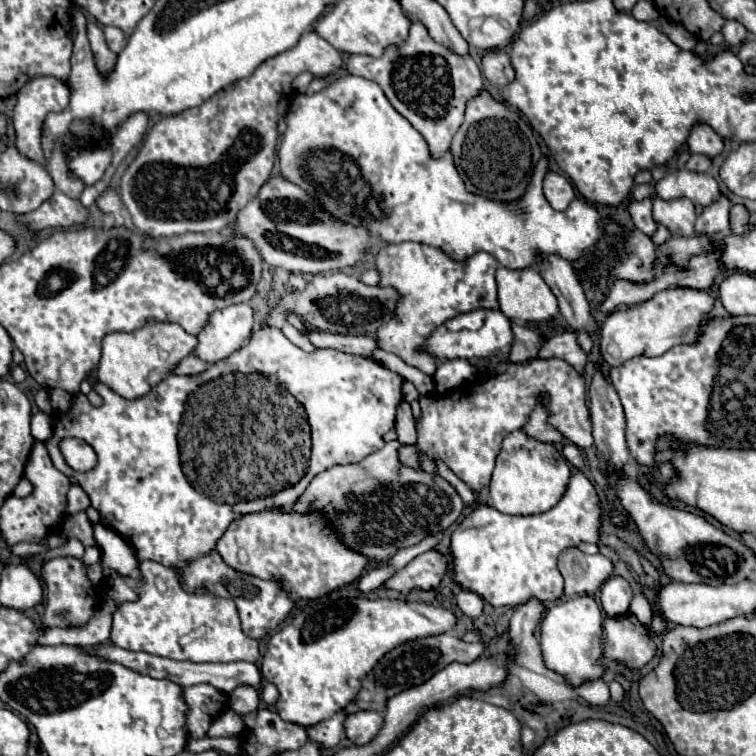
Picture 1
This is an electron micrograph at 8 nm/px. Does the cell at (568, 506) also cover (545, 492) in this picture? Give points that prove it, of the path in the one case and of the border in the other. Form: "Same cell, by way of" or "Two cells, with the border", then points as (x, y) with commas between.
Two cells, with the border (490, 503), (496, 510), (504, 514), (529, 516), (530, 514), (547, 512), (560, 501), (572, 475)

